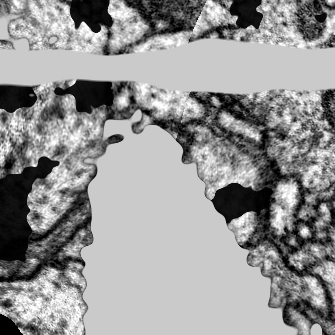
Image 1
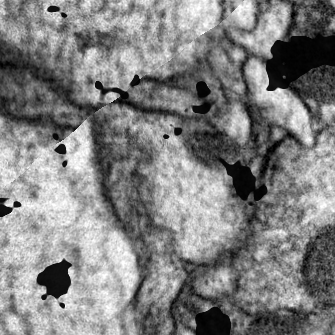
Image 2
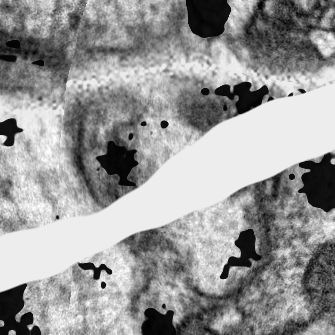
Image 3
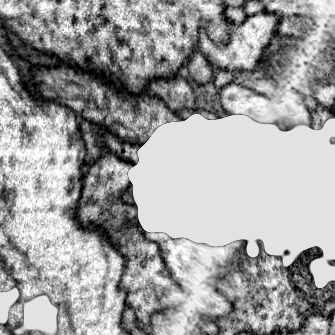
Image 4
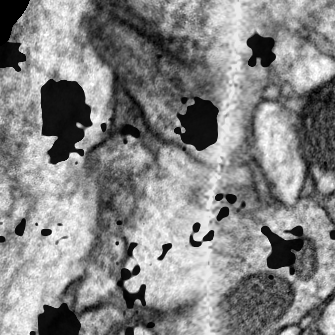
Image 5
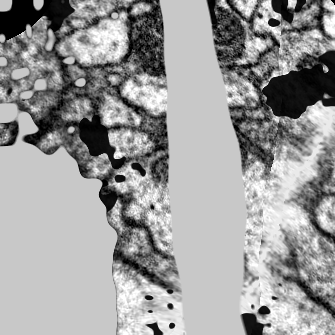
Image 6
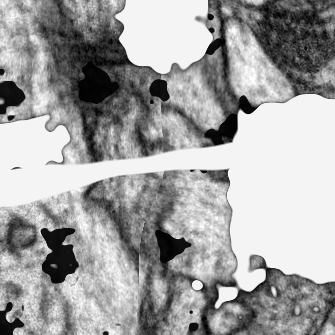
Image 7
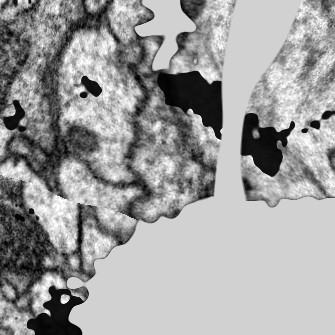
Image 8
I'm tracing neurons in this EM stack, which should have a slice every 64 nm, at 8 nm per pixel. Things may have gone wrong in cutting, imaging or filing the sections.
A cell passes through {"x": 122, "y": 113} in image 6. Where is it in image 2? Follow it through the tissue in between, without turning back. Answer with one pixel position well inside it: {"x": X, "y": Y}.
{"x": 233, "y": 120}

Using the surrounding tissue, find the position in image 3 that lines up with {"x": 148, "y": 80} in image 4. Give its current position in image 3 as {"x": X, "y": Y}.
{"x": 137, "y": 28}

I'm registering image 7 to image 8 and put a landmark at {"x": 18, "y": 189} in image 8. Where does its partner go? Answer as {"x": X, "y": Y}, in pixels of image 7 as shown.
{"x": 298, "y": 88}

